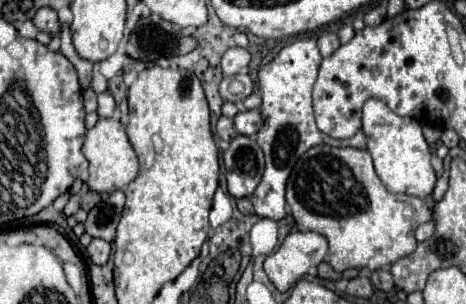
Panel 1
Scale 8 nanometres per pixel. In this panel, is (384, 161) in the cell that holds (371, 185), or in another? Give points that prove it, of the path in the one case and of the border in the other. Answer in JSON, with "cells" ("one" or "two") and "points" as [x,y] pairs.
{"cells":"two","points":[[366,149],[371,154],[377,176],[379,176],[383,186],[389,192],[408,193],[411,196],[416,196],[426,201]]}

